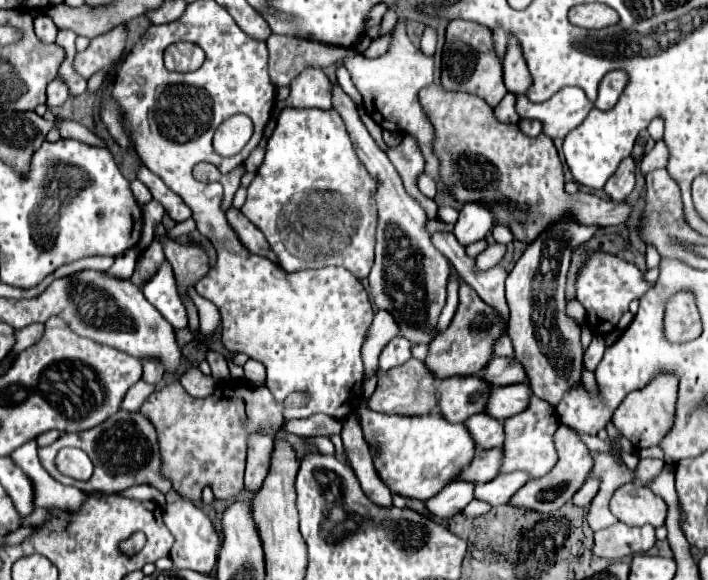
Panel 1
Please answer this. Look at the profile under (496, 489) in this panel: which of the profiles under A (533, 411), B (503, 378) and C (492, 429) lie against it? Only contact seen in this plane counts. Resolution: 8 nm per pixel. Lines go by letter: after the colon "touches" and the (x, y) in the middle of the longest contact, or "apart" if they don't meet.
A: touches (516, 470)
B: apart
C: apart

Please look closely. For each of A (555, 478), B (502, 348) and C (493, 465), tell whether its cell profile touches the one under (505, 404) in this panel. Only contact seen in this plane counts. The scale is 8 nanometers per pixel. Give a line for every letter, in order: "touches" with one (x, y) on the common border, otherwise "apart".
A: apart
B: apart
C: apart

